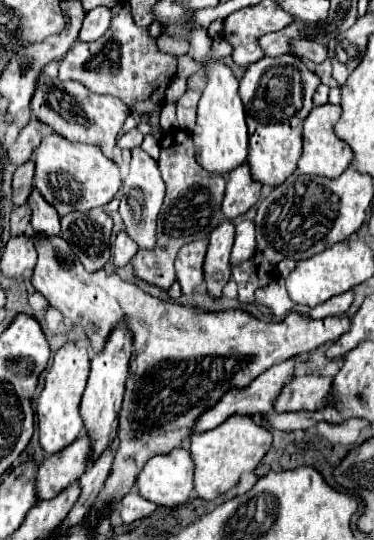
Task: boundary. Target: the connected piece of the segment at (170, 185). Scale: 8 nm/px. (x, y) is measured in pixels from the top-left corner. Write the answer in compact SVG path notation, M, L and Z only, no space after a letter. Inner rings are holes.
M186 131L166 133L160 139L158 167L160 167L162 181L166 185L164 205L158 215L158 243L152 251L140 249L134 255L132 263L134 263L134 273L140 279L144 279L152 285L158 285L162 289L168 289L172 285L172 281L176 279L174 259L176 259L176 253L180 251L180 247L184 243L208 237L218 227L218 223L222 223L220 205L222 205L224 187L226 187L226 177L210 175L196 163L194 143L192 143L190 133L186 133Z

